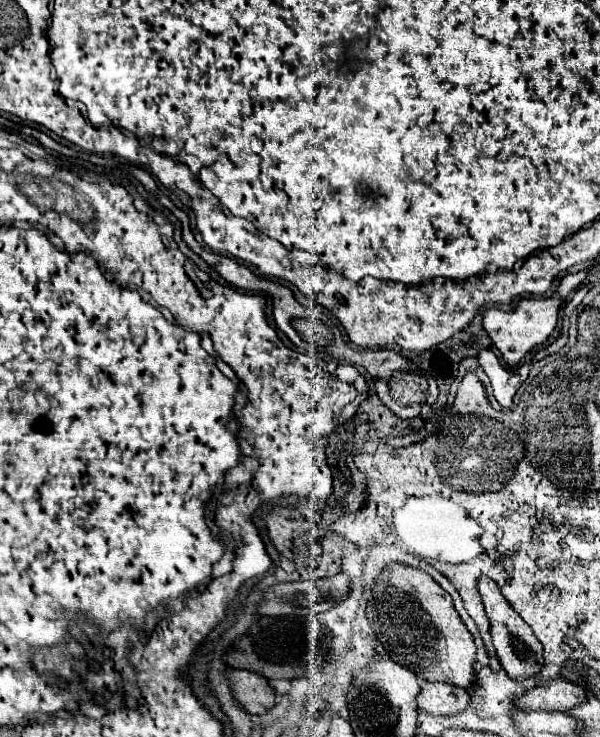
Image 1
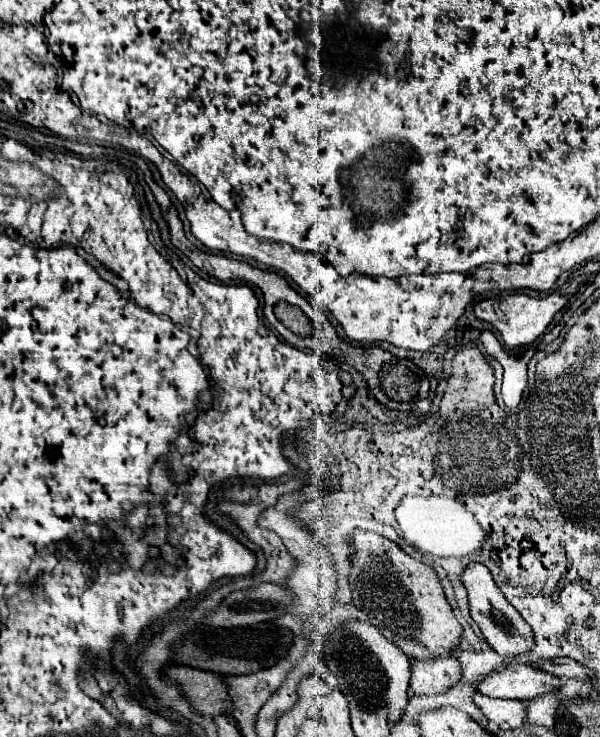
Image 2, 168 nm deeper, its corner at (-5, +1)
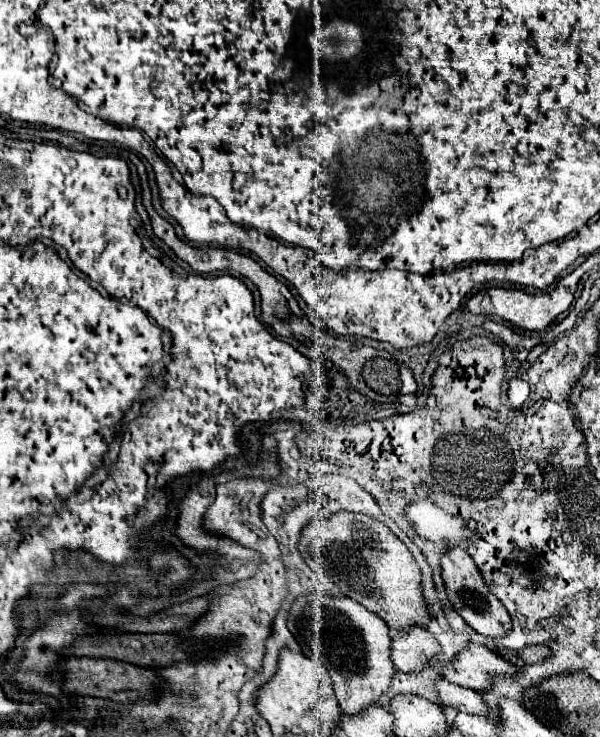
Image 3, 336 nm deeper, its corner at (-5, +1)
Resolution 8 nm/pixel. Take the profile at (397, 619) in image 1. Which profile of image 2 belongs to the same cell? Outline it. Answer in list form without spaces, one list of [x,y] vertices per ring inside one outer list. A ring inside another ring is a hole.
[[[357,529],[351,537],[351,573],[349,585],[353,603],[367,619],[403,653],[411,657],[435,657],[435,653],[451,653],[459,645],[461,625],[457,623],[431,565],[407,555],[397,543]]]

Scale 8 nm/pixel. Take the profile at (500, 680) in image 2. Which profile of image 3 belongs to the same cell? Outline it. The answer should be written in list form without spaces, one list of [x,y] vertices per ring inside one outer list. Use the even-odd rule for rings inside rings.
[[[471,645],[453,663],[443,667],[441,673],[443,679],[455,685],[473,691],[489,691],[493,675],[519,675],[519,669],[485,645]]]

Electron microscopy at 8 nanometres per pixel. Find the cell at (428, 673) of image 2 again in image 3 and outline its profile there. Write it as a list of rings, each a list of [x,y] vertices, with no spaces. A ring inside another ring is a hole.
[[[413,627],[403,633],[393,633],[391,659],[403,673],[419,673],[427,661],[441,655],[437,639],[423,627]]]

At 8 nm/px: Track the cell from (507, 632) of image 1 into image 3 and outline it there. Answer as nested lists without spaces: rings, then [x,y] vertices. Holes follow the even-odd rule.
[[[457,547],[447,551],[441,557],[441,569],[443,569],[443,581],[447,585],[449,601],[457,609],[457,613],[467,621],[467,625],[471,625],[479,635],[491,639],[501,639],[511,631],[511,615],[507,615],[503,603],[489,591],[475,561],[467,555],[467,551]]]

